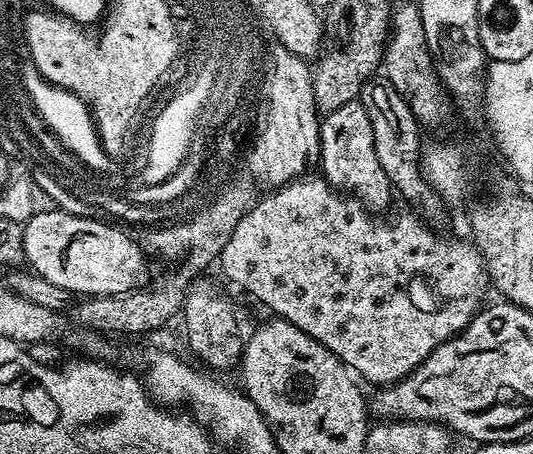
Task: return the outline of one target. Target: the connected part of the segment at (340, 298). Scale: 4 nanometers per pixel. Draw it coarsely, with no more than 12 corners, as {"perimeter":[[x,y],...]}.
{"perimeter":[[306,174],[219,265],[362,381],[486,303],[476,244]]}

